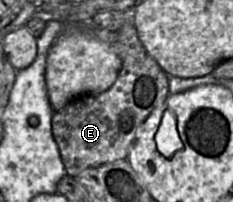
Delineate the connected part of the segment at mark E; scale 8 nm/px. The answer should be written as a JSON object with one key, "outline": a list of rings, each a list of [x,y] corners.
{"outline":[[[127,56],[109,89],[98,95],[77,97],[54,112],[52,135],[67,175],[75,178],[86,169],[126,160],[138,128],[168,96],[168,75],[151,56],[144,60]]]}

